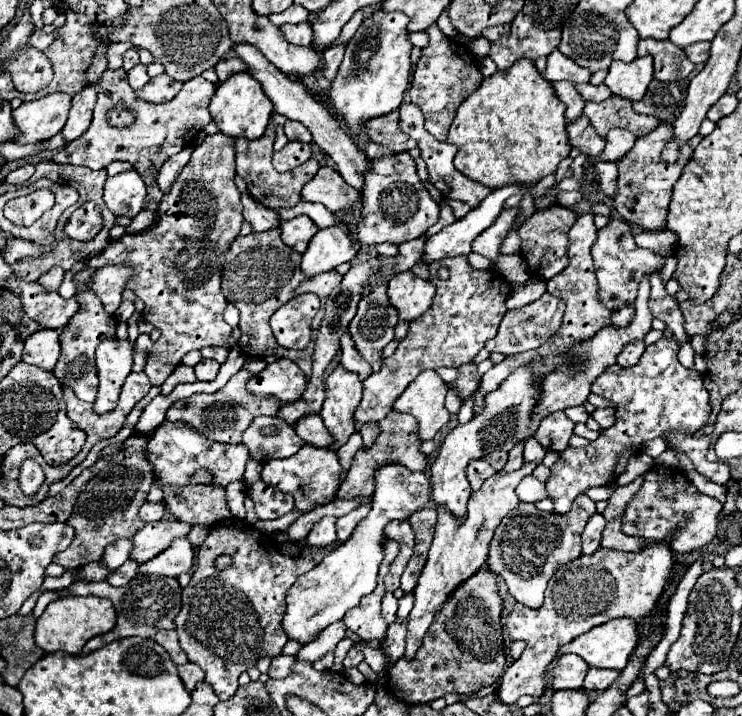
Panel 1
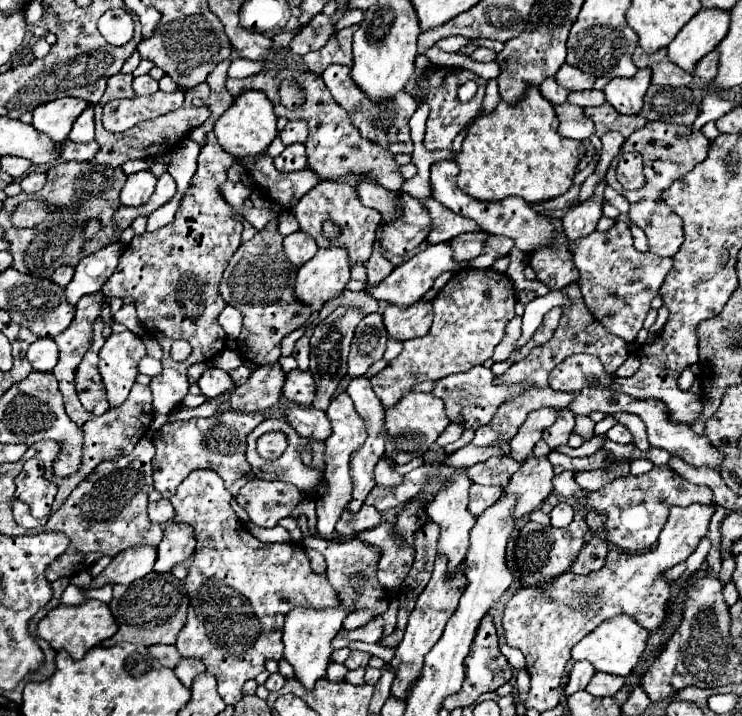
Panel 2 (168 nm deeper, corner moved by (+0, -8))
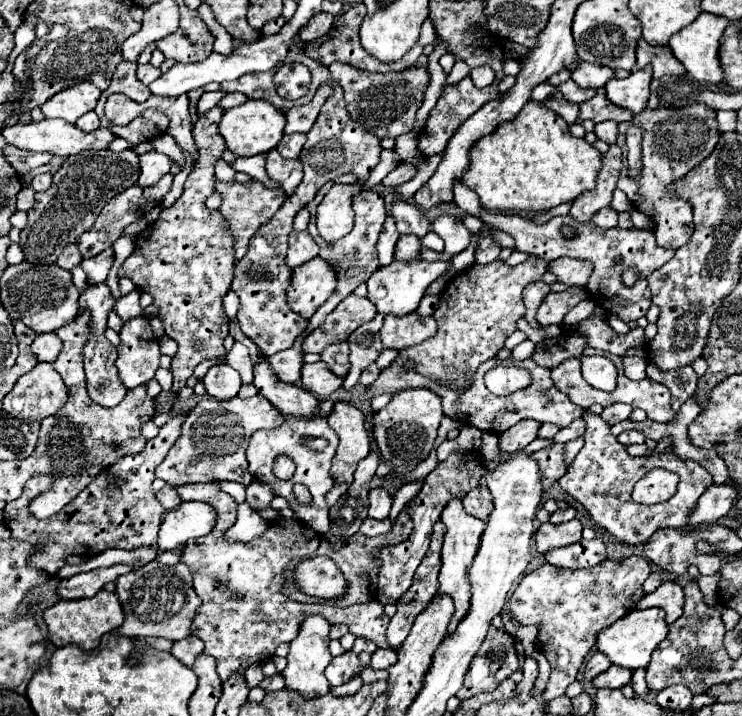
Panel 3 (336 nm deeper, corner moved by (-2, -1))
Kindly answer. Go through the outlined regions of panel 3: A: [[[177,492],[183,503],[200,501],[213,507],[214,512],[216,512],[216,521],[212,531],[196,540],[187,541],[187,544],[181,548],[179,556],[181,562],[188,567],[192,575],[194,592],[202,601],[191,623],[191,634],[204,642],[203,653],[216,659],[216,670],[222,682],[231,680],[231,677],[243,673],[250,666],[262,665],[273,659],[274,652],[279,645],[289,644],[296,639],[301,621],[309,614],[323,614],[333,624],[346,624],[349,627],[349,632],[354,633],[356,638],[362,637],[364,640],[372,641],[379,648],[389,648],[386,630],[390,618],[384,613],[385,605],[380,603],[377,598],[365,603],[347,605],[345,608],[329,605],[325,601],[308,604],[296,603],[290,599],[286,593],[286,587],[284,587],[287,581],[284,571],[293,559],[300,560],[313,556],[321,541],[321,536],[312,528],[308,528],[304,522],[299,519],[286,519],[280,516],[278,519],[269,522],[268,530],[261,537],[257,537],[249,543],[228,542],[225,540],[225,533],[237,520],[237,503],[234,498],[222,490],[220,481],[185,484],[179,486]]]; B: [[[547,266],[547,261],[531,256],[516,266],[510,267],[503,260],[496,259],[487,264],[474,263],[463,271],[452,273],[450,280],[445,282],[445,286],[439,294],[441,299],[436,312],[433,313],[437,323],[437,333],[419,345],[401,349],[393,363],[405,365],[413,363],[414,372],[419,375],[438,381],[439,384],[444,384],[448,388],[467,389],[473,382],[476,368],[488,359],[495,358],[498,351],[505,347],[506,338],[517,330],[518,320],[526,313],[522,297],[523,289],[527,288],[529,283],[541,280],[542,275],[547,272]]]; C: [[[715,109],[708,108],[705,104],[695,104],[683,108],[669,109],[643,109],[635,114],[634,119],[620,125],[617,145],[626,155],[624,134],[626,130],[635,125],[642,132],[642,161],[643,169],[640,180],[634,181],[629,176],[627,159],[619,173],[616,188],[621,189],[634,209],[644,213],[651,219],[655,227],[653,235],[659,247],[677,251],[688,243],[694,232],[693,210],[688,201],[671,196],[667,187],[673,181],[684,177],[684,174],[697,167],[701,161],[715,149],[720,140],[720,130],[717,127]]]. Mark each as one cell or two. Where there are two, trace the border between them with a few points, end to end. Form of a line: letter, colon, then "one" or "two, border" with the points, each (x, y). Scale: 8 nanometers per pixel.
A: one
B: one
C: one

